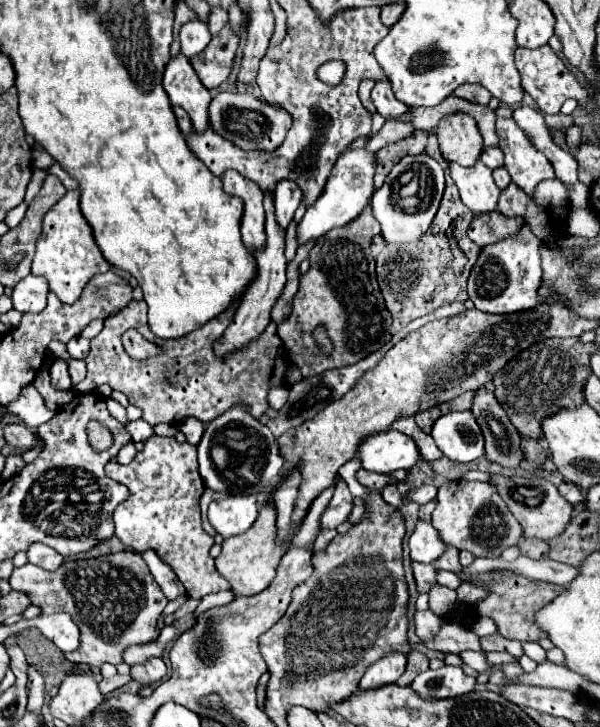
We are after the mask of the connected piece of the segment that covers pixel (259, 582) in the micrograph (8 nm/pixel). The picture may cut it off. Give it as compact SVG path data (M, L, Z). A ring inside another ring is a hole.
M269 502L261 506L255 524L247 532L239 536L231 536L223 542L223 550L215 558L215 566L219 574L231 584L231 590L235 592L235 596L237 594L253 596L257 592L263 592L269 586L269 582L275 578L275 568L285 552L287 552L287 546L277 544L277 510Z

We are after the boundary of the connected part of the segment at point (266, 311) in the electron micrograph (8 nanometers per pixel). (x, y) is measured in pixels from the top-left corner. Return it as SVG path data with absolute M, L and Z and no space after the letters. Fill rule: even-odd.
M265 196L265 214L267 214L267 222L265 222L265 232L267 232L267 244L261 252L255 252L255 260L257 260L257 280L253 280L245 292L245 296L241 298L239 308L235 310L233 316L233 324L227 326L227 330L223 332L221 340L217 340L213 344L213 352L219 358L225 358L231 352L239 352L241 348L247 348L247 344L255 338L259 338L263 334L263 330L267 328L267 324L271 322L271 308L275 306L277 298L283 292L285 286L285 232L281 232L277 228L277 220L275 220L275 208L273 208L273 198Z

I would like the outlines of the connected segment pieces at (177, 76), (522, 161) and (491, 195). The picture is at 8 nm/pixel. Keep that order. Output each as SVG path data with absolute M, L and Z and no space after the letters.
M185 56L171 58L163 74L163 88L169 94L171 104L181 106L193 124L193 132L205 132L209 128L209 104L211 94L197 78Z
M497 118L499 148L505 154L505 168L513 180L527 196L533 198L539 182L555 178L553 166L545 154L537 152L527 140L521 128L517 128L513 118Z
M481 160L473 168L461 168L459 164L451 164L451 178L455 180L461 202L475 214L485 214L497 210L499 188L493 182L491 170L481 164Z

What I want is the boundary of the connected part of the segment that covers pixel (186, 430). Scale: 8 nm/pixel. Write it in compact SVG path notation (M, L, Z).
M193 418L185 420L185 422L179 426L179 430L187 436L187 442L189 442L191 446L197 446L199 440L201 440L201 436L203 436L203 424L201 424L199 420L193 420Z

